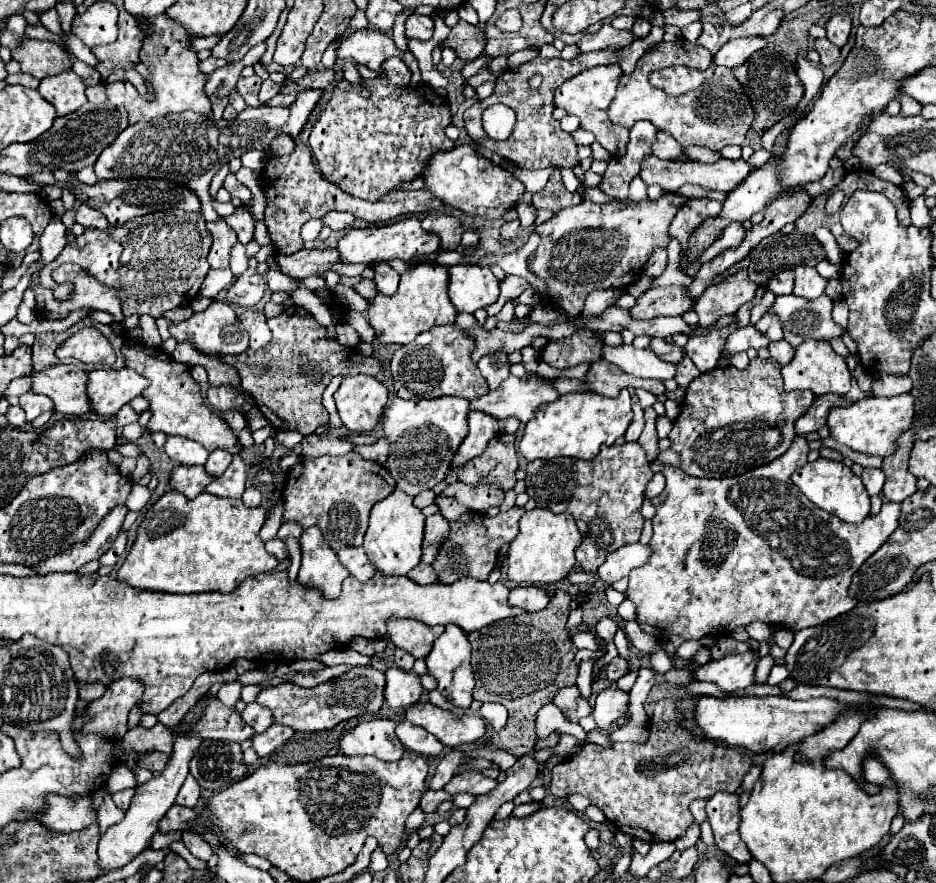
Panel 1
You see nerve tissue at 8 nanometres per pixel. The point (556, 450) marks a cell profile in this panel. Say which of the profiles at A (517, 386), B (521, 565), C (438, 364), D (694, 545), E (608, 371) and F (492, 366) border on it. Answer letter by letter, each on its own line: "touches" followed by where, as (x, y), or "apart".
A: touches (539, 407)
B: apart
C: apart
D: apart
E: touches (608, 396)
F: apart

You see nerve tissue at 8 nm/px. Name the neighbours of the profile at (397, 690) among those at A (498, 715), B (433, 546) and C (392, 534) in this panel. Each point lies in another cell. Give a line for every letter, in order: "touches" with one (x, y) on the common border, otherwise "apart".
A: apart
B: apart
C: apart

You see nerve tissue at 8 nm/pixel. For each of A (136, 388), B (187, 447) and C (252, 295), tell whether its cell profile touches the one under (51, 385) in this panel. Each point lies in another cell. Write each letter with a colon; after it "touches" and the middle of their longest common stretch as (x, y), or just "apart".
A: touches (87, 392)
B: apart
C: apart

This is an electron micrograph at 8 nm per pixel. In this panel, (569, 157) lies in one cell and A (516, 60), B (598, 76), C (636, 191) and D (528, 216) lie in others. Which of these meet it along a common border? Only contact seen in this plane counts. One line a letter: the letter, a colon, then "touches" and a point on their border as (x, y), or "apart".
A: touches (523, 62)
B: touches (575, 76)
C: apart
D: apart

